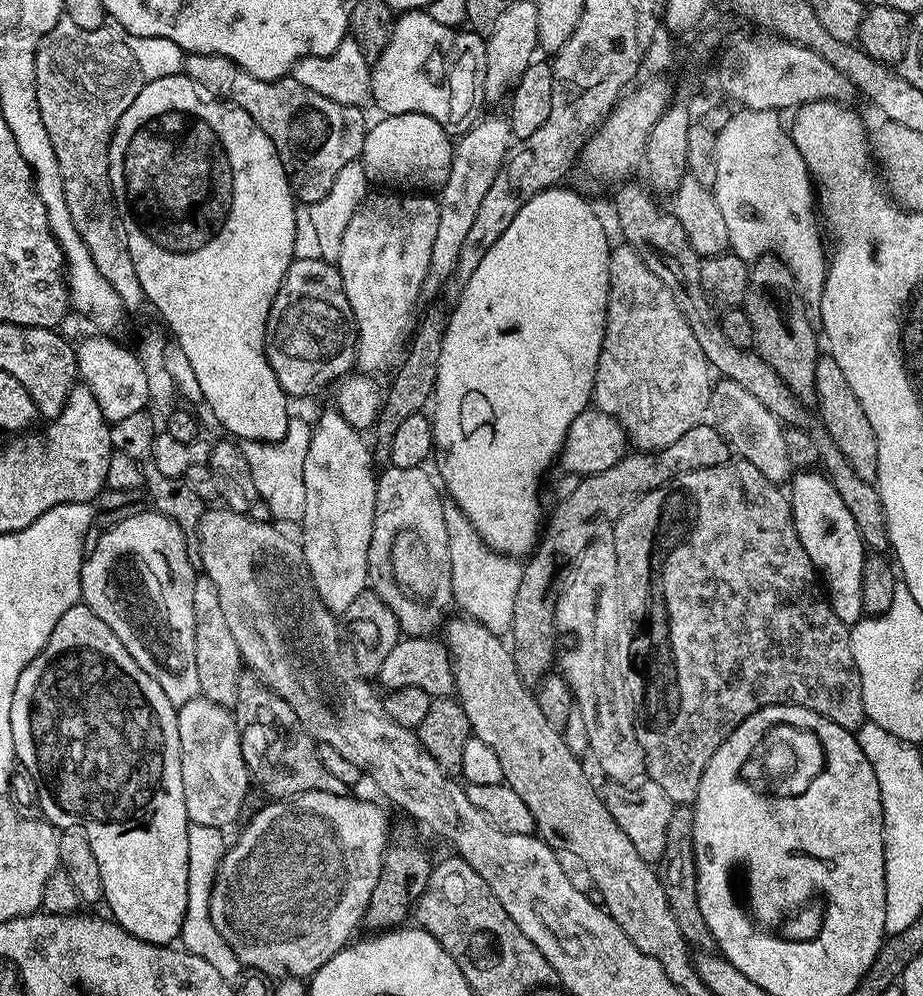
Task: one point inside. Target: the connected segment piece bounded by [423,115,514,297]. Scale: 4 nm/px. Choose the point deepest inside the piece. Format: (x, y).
(477, 155)

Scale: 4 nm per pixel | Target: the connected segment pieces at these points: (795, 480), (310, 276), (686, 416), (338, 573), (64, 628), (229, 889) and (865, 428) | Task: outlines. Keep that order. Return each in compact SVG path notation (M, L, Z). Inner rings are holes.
M800 470L790 480L790 503L792 505L792 521L798 530L798 538L810 554L810 562L822 577L823 587L826 589L828 599L832 602L834 614L842 618L846 625L853 625L865 615L862 600L862 576L866 559L866 545L860 536L859 526L855 524L854 515L842 500L841 494L834 488L828 477L820 470Z
M321 258L293 259L271 304L265 330L265 352L284 392L295 399L308 396L328 380L347 375L355 363L355 328L339 267Z
M623 242L617 243L610 254L608 321L596 367L596 381L592 387L595 407L601 408L603 412L610 414L610 418L614 418L620 423L622 430L628 435L628 443L633 449L641 452L660 452L666 446L670 446L670 442L678 442L678 438L682 438L682 434L686 434L686 430L705 423L706 413L709 411L712 399L713 383L714 376L710 371L708 359L702 354L702 346L698 346L698 338L694 338L694 330L690 330L690 322L682 314L678 302L674 302L674 294L670 294L670 290L664 285L662 278L658 278L658 274L654 274L654 270L650 270L650 266L646 266L646 262L642 262L638 250L634 250L629 244Z
M329 410L317 418L316 424L311 425L312 437L310 450L306 450L306 466L304 467L304 481L306 482L306 510L302 527L302 547L306 566L310 570L312 584L318 584L316 592L322 592L320 601L333 614L342 614L358 594L362 594L369 587L368 584L368 555L372 552L372 537L377 535L374 528L376 506L377 469L372 469L372 452L363 440L361 433L346 422L339 412Z
M83 602L75 604L70 610L66 610L66 614L62 614L62 618L58 618L58 626L54 626L46 646L42 646L40 653L30 662L30 666L26 666L26 670L22 670L22 678L18 678L18 686L14 686L14 702L10 702L10 734L14 734L16 760L19 767L23 771L29 772L37 784L37 794L40 799L43 819L60 830L65 828L80 828L83 830L86 838L90 838L90 846L98 858L98 867L102 874L102 890L104 891L103 903L105 905L108 904L109 910L112 911L110 913L111 919L123 927L130 935L133 935L134 938L144 940L148 944L159 944L161 946L171 945L179 937L187 906L187 830L190 821L186 814L186 804L182 798L182 766L180 765L177 709L177 705L172 704L170 698L166 698L166 694L162 694L162 686L158 686L158 682L154 682L154 678L150 678L150 674L146 674L146 670L142 670L142 666L138 666L138 662L134 658L130 658L130 650L124 645L124 640L119 633L112 630L110 626L106 626L106 622L102 622L102 618L98 618L98 614L94 614L94 610L90 610L87 604Z
M307 792L298 794L286 800L268 802L268 805L249 822L244 833L227 849L213 882L213 892L210 896L210 918L217 927L218 934L229 944L230 949L240 960L245 969L260 972L269 978L310 978L334 954L341 952L353 939L352 931L361 927L364 912L370 902L374 886L378 883L379 872L383 868L384 852L389 845L390 821L388 816L376 804L368 800L359 800L355 794L339 796L329 792Z
M831 354L821 355L816 364L815 382L818 414L832 434L832 438L836 440L842 454L852 464L856 475L866 482L875 483L878 470L877 434L874 433L874 428L862 404L858 401L857 395L851 389L842 366L838 365L837 360Z

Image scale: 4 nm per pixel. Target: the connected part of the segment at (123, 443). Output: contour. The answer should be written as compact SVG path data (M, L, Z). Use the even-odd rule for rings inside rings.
M147 409L129 415L127 418L111 423L109 427L111 434L111 444L113 449L134 458L135 462L142 465L144 474L145 489L152 494L153 509L168 516L182 530L184 541L187 543L187 558L197 572L203 569L201 562L200 544L198 542L198 526L206 511L204 500L200 499L197 493L183 477L165 476L158 469L158 464L154 462L153 442L156 441L157 434L154 430L154 422Z

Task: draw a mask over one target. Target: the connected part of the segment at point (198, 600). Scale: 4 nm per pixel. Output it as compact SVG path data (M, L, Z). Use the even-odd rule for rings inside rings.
M197 575L194 584L194 662L198 665L200 696L215 704L232 706L235 705L238 694L242 661L238 642L234 642L234 634L230 634L226 613L220 612L221 608L218 586L214 586L208 576Z

